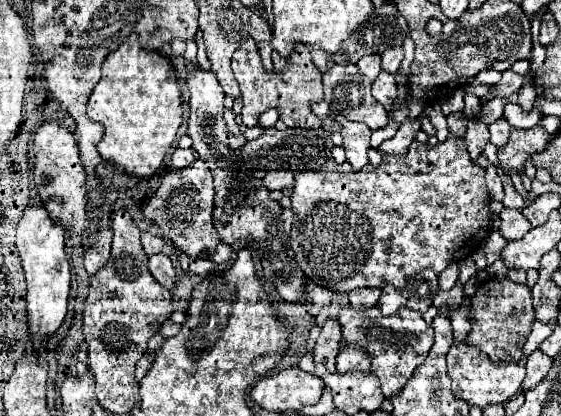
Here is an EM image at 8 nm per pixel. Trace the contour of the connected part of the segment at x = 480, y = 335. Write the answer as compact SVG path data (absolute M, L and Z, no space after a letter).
M509 277L487 279L477 287L471 303L475 319L471 321L471 333L467 337L469 345L483 349L493 363L519 363L523 357L523 343L531 333L535 321L535 311L531 305L531 291L527 285L513 283Z

